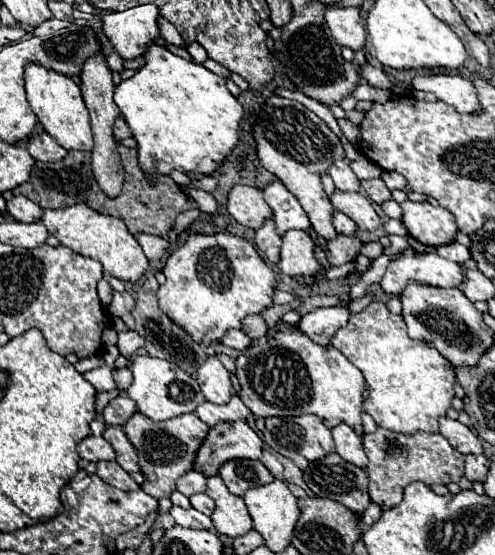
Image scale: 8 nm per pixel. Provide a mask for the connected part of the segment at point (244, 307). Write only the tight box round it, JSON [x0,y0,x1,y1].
[158,231,276,345]

